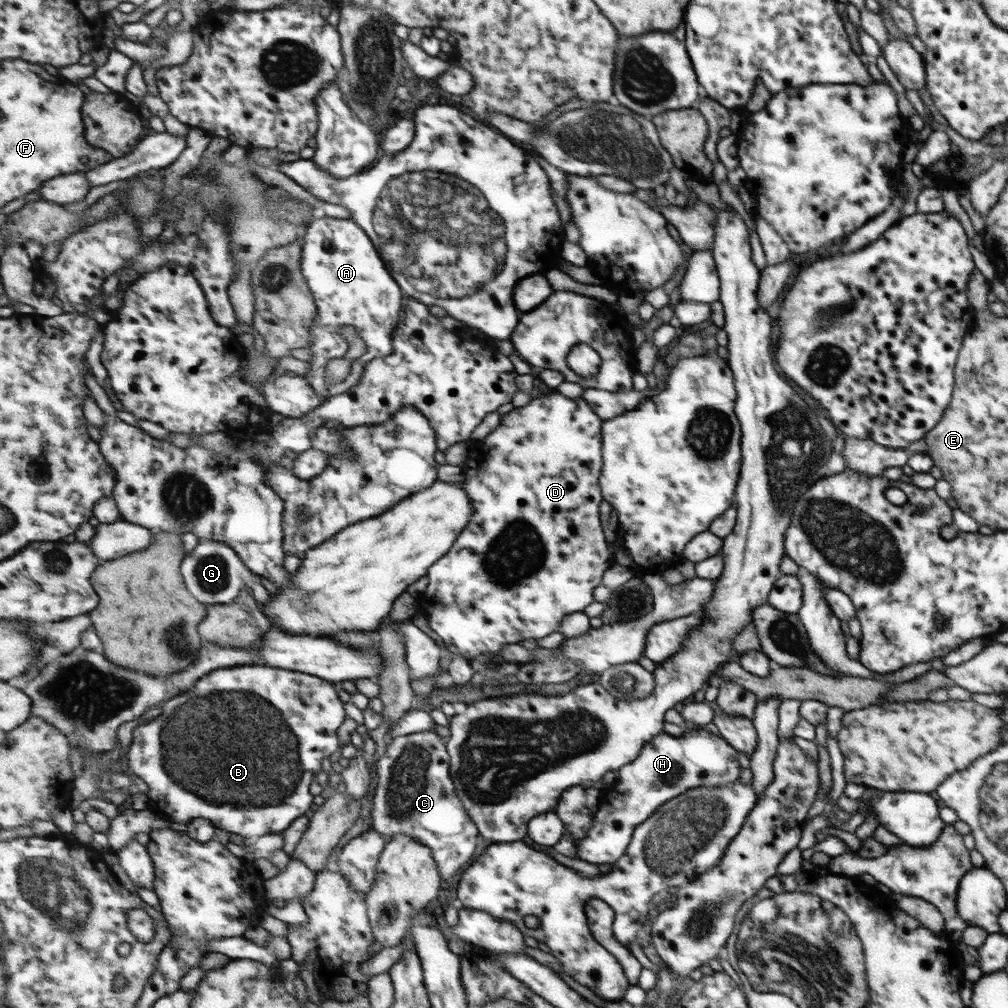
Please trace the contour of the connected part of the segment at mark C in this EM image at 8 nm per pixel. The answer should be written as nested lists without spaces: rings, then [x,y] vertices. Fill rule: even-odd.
[[[433,730],[389,740],[388,749],[378,762],[378,784],[371,810],[372,829],[388,841],[405,834],[431,848],[443,880],[457,876],[473,863],[481,837],[451,778],[451,761],[448,745]]]

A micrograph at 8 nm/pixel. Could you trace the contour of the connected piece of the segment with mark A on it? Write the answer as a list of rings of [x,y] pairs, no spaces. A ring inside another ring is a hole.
[[[326,216],[313,219],[302,239],[302,273],[314,293],[319,313],[318,320],[312,324],[313,343],[307,347],[311,350],[311,361],[305,378],[327,402],[329,398],[345,394],[361,382],[367,364],[393,354],[393,332],[397,330],[402,318],[405,294],[379,249],[353,219]],[[341,326],[353,326],[356,329],[366,352],[351,362],[351,374],[343,384],[329,384],[323,370],[329,361],[345,358],[349,352],[347,340],[340,336]]]

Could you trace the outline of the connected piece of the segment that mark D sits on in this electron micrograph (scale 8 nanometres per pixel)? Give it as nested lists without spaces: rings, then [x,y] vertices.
[[[548,394],[543,398],[535,398],[528,406],[517,407],[507,415],[500,418],[499,425],[486,435],[483,446],[472,451],[469,463],[464,467],[466,480],[463,486],[467,489],[471,500],[474,501],[474,514],[470,525],[455,541],[454,547],[439,559],[428,572],[429,583],[427,588],[415,597],[420,604],[420,613],[427,619],[427,625],[446,645],[452,654],[459,654],[466,658],[477,658],[481,654],[492,654],[499,659],[501,646],[505,642],[518,643],[521,640],[545,638],[553,632],[559,632],[563,618],[573,612],[581,612],[587,604],[593,602],[591,590],[599,584],[601,574],[609,568],[609,550],[605,546],[601,534],[601,520],[597,514],[597,506],[601,502],[599,496],[599,460],[601,460],[601,434],[599,426],[601,419],[595,412],[587,410],[589,406],[581,400],[569,400],[563,394]]]

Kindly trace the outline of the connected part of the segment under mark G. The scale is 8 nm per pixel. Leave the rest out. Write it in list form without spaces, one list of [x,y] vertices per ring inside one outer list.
[[[200,539],[195,552],[190,552],[183,562],[183,576],[187,580],[187,588],[191,594],[207,605],[227,605],[234,603],[245,588],[256,579],[261,582],[260,575],[256,575],[244,562],[238,552],[226,542],[218,540]]]

